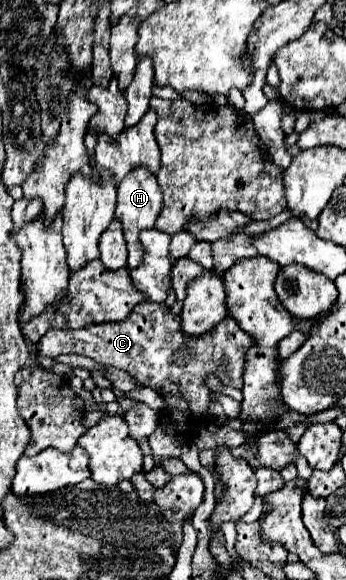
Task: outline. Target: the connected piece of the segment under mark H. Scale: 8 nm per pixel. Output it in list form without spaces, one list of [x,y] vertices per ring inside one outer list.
[[[136,167],[134,171],[130,171],[130,175],[126,175],[126,179],[122,179],[122,183],[118,185],[118,205],[116,205],[116,219],[122,223],[124,239],[128,245],[128,269],[134,269],[142,261],[144,249],[138,239],[140,231],[154,227],[160,209],[162,209],[162,193],[156,183],[156,177],[150,171],[146,171],[146,167]]]

